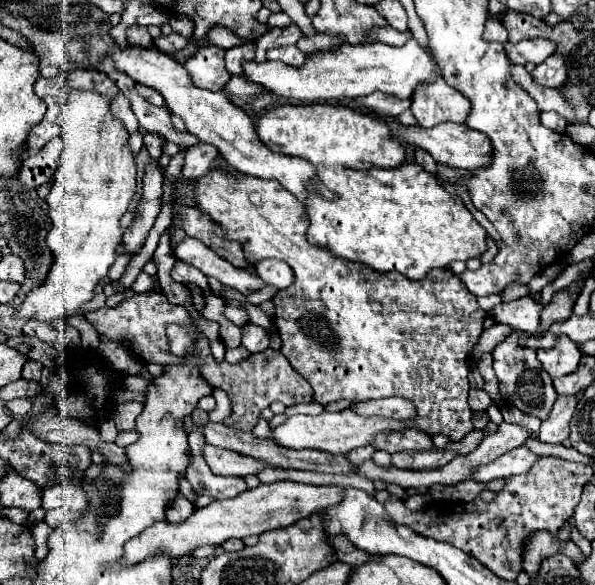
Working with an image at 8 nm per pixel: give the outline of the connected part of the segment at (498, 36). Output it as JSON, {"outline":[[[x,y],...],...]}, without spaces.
{"outline":[[[489,18],[489,20],[485,22],[483,38],[485,38],[487,42],[501,42],[501,44],[505,44],[505,42],[507,42],[507,30],[505,30],[505,26],[499,24],[499,20]]]}

